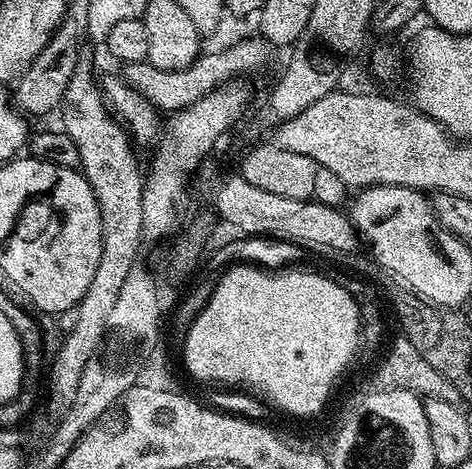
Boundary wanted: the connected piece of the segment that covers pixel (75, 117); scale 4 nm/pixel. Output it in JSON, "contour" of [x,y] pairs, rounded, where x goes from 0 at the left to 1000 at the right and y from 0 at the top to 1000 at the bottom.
{"contour":[[[182,117],[167,119],[161,151],[153,151],[144,194],[127,226],[129,241],[129,273],[153,296],[153,305],[161,305],[161,322],[169,322],[169,367],[195,399],[212,441],[216,542],[212,563],[203,569],[203,588],[186,620],[178,620],[178,638],[169,638],[163,650],[169,680],[161,697],[136,710],[131,744],[112,755],[114,772],[106,770],[102,778],[106,872],[117,885],[142,881],[153,868],[161,829],[169,825],[169,800],[178,783],[186,783],[186,765],[199,761],[216,738],[216,725],[225,721],[229,680],[246,635],[254,631],[254,612],[263,612],[271,578],[294,563],[292,537],[305,531],[305,360],[292,354],[292,335],[284,328],[286,311],[273,281],[237,247],[216,205],[210,166],[199,166],[199,139]]]}

